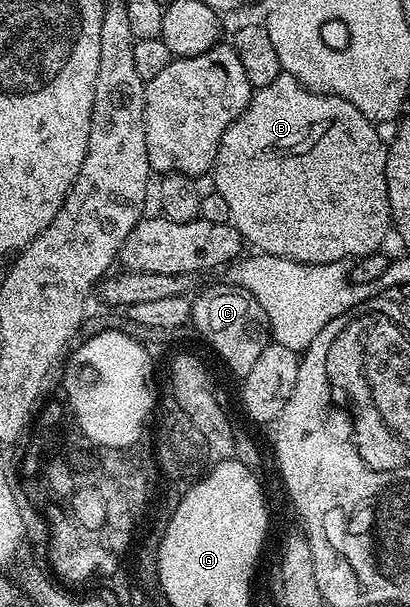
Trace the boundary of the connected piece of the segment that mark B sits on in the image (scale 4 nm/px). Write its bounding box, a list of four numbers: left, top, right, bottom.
[212,73,392,265]

